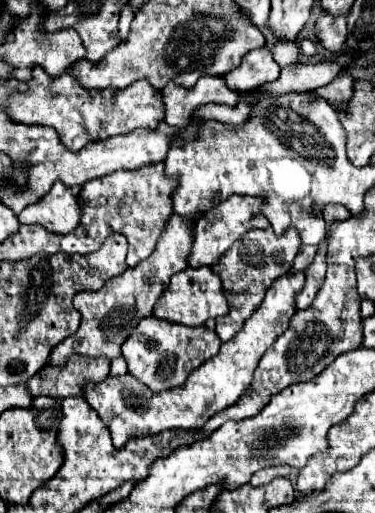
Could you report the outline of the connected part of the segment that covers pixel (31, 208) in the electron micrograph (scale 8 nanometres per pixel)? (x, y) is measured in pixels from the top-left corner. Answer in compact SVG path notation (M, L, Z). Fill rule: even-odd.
M55 183L41 201L27 205L25 211L19 213L21 223L39 223L57 235L69 235L75 231L79 227L79 219L81 207L77 197L63 183Z

